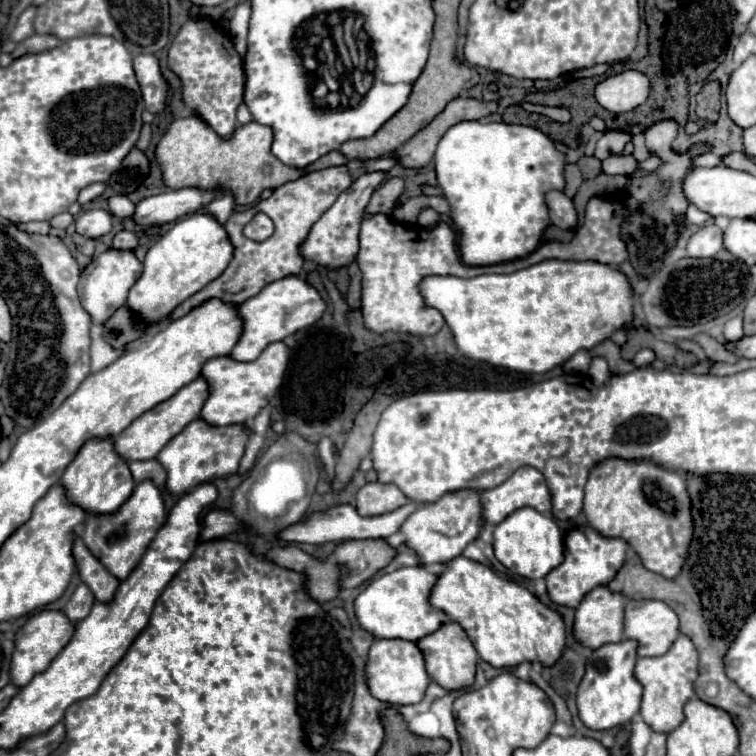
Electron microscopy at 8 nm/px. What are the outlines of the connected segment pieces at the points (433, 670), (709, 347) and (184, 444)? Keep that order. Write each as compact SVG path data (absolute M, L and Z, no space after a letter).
M447 621L439 631L435 631L431 635L419 639L417 645L421 647L421 651L425 655L427 673L429 673L429 677L435 683L439 683L441 687L445 687L447 691L459 691L459 689L467 689L467 687L473 685L479 655L477 655L473 643L469 641L467 633L463 631L463 627L459 623Z
M701 333L701 335L697 335L697 343L703 347L703 351L705 351L705 355L709 357L709 361L737 363L737 359L735 359L731 353L723 351L723 345L721 345L721 343L717 343L713 337L709 337L709 335Z
M203 419L191 421L179 435L175 435L157 455L161 463L165 463L165 469L169 471L169 493L181 495L205 481L213 479L225 479L237 473L239 461L245 453L247 445L247 427L245 425L229 425L229 427L217 427L209 425Z

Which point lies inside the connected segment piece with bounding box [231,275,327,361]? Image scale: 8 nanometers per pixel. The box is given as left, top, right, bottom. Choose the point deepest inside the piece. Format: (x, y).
(285, 306)

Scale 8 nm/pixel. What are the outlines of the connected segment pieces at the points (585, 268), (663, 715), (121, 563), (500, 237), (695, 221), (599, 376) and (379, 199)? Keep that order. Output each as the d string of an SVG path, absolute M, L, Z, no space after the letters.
M545 259L509 275L479 275L471 279L433 275L421 281L421 295L429 307L437 307L445 315L459 351L463 351L469 359L523 371L524 374L547 373L569 361L577 351L589 351L603 343L617 329L635 319L635 297L629 277L613 265L593 261Z
M679 635L673 647L659 657L639 657L635 675L643 685L641 717L645 723L659 733L671 733L685 721L683 707L695 695L695 681L699 677L699 655L693 641L687 635Z
M145 479L133 489L131 497L115 513L105 513L105 515L91 513L85 521L81 539L87 541L85 545L89 547L89 551L117 579L123 581L139 565L141 557L145 555L145 551L147 551L149 543L153 541L153 537L157 535L157 531L163 527L165 519L167 519L167 509L165 509L163 493L151 479Z
M461 121L453 125L437 145L435 171L437 183L451 205L451 217L457 225L463 263L495 265L533 253L541 241L543 229L549 225L545 193L551 189L563 191L563 165L563 155L539 129L481 121Z
M689 205L689 209L687 209L685 217L687 217L687 221L689 221L691 225L697 225L697 227L701 227L701 225L707 225L707 223L711 221L711 215L707 215L707 213L699 211L695 205Z
M595 357L595 359L591 361L589 375L591 375L591 379L593 379L593 383L595 383L597 387L605 385L605 383L611 379L611 373L609 373L609 367L607 367L607 361L601 359L601 357Z
M393 177L389 181L385 181L379 189L375 189L369 205L367 205L367 213L375 215L375 213L383 213L387 217L393 217L395 207L397 207L397 199L405 193L405 181L401 177Z

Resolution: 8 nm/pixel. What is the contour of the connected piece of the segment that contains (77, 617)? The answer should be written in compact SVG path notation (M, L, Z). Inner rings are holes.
M81 583L75 589L75 593L71 595L71 599L69 599L67 607L65 607L65 615L71 621L77 623L77 621L81 621L81 619L85 619L89 615L89 611L93 609L93 603L95 603L93 593L89 591L89 587L85 587L85 583Z

